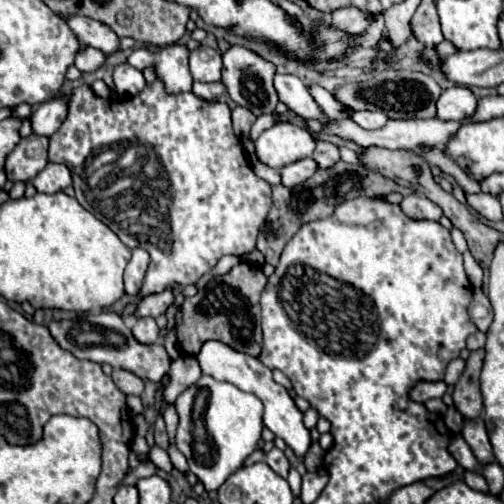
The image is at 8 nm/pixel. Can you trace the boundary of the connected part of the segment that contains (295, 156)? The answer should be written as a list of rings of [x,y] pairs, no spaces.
[[[280,122],[264,130],[254,146],[260,162],[280,170],[286,164],[308,158],[316,148],[316,142],[306,128],[290,122]]]

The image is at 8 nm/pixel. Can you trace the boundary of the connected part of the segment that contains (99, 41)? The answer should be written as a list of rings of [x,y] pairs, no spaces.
[[[62,16],[62,20],[70,26],[70,30],[78,36],[82,44],[98,48],[106,56],[116,52],[120,38],[116,38],[116,34],[112,34],[112,30],[108,30],[106,24],[100,24],[98,20],[86,16]]]

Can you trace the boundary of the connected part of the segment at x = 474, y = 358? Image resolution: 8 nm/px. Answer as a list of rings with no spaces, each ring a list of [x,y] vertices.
[[[484,350],[470,352],[470,358],[466,360],[466,368],[458,382],[454,384],[454,406],[464,416],[464,420],[480,418],[482,414],[482,394],[480,394],[480,370],[484,362]]]

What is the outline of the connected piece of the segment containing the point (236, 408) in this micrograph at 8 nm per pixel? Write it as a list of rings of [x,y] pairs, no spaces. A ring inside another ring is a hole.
[[[202,376],[196,384],[192,384],[186,392],[182,392],[176,400],[178,408],[178,432],[176,432],[176,448],[186,456],[190,472],[200,478],[206,490],[218,490],[228,474],[232,474],[236,468],[244,466],[246,458],[258,448],[260,432],[262,432],[262,402],[248,392],[238,390],[230,382],[220,382],[212,376]]]

